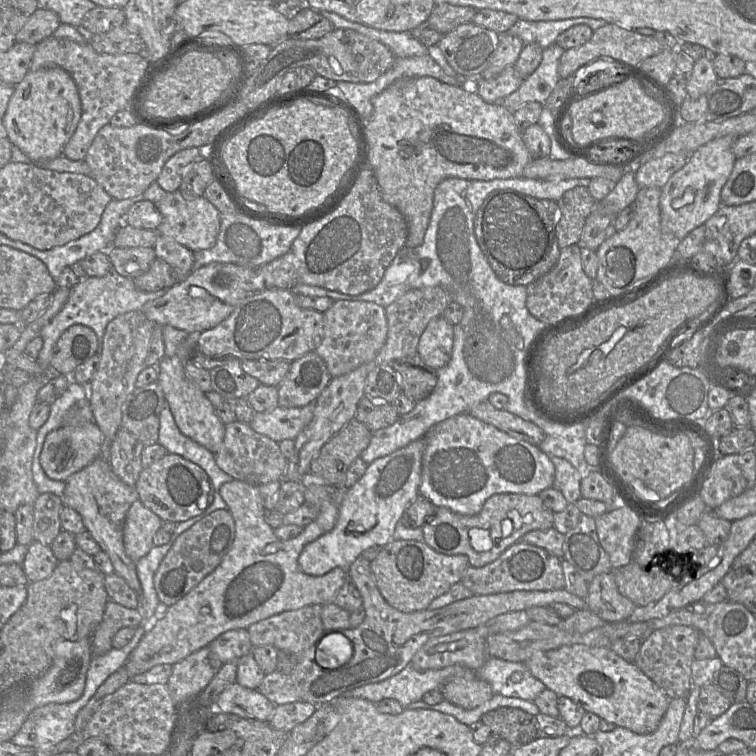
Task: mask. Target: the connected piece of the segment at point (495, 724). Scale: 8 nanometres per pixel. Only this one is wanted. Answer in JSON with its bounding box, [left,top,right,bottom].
[480,707,537,748]

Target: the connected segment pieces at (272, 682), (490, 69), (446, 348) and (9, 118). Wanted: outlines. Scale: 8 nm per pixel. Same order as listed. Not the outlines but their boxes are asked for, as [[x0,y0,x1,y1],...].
[[257,671,300,705],[480,32,524,79],[417,315,454,370],[3,67,81,164]]

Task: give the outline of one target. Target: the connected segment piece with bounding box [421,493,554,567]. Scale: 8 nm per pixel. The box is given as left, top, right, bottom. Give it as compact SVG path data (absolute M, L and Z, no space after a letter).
M499 493L489 497L475 515L462 515L445 507L437 507L435 515L421 528L423 541L435 551L446 555L466 555L469 566L482 567L521 541L526 533L553 528L553 522L554 513L543 504L538 495Z

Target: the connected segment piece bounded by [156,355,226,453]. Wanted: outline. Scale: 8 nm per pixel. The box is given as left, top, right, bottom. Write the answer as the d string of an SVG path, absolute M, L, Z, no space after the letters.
M177 355L172 357L164 356L156 367L159 374L157 382L164 392L167 405L180 431L211 452L217 452L225 436L226 424L220 420L214 405L206 394L186 375L182 360Z

